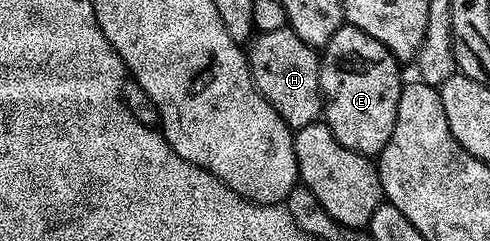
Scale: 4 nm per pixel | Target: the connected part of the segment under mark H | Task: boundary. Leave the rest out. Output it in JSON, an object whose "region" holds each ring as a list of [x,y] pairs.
{"region":[[[287,27],[273,32],[256,32],[246,48],[248,68],[252,71],[252,80],[257,90],[264,95],[266,102],[278,110],[278,114],[288,123],[288,127],[295,130],[302,126],[317,123],[322,116],[322,97],[320,94],[320,56],[317,49],[312,48],[298,34]]]}

